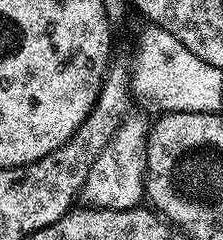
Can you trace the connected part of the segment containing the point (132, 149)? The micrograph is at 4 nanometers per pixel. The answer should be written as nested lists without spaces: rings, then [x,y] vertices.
[[[129,113],[106,144],[106,148],[94,160],[82,187],[82,198],[89,207],[97,210],[128,210],[141,205],[146,194],[148,173],[148,137],[150,122]]]

